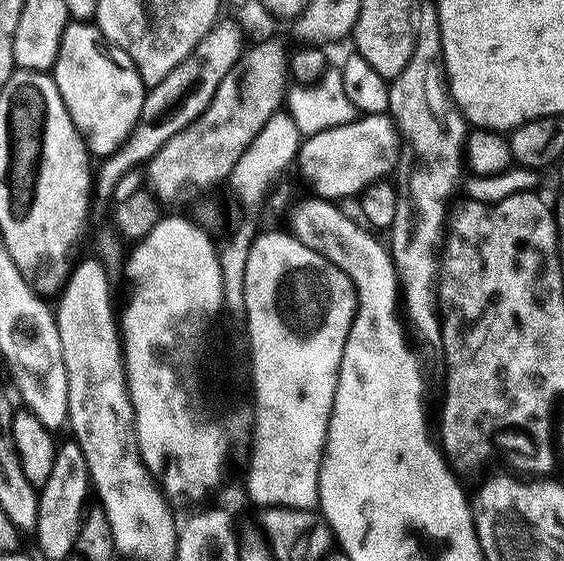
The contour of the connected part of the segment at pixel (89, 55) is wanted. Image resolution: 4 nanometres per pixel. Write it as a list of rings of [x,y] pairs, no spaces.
[[[91,22],[68,23],[61,38],[59,56],[53,69],[55,85],[83,137],[92,157],[112,156],[129,138],[138,122],[145,95],[143,79],[135,64],[117,45],[111,44]]]

